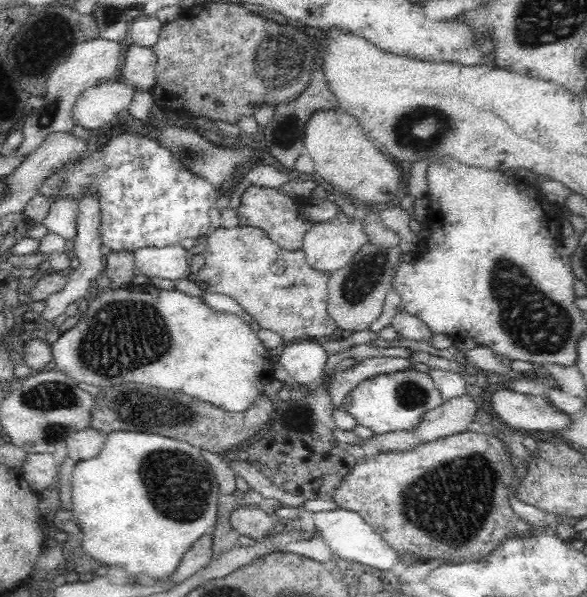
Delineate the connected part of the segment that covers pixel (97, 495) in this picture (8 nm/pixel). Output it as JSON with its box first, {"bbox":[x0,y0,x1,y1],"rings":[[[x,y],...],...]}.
{"bbox":[71,432,219,580],"rings":[[[112,432],[107,435],[108,440],[105,442],[101,454],[97,457],[79,461],[75,464],[72,472],[71,481],[71,502],[72,502],[72,515],[81,527],[83,533],[82,549],[86,556],[91,556],[98,560],[105,566],[119,568],[125,573],[129,573],[133,580],[141,578],[141,576],[148,576],[151,580],[159,580],[159,578],[169,577],[170,574],[177,568],[181,558],[191,548],[191,545],[196,540],[201,538],[201,535],[207,532],[207,529],[213,528],[216,524],[218,515],[218,498],[219,486],[217,478],[209,463],[205,461],[201,455],[201,449],[193,447],[191,444],[174,440],[173,438],[166,438],[159,436],[159,434],[145,434],[145,432]]]}

